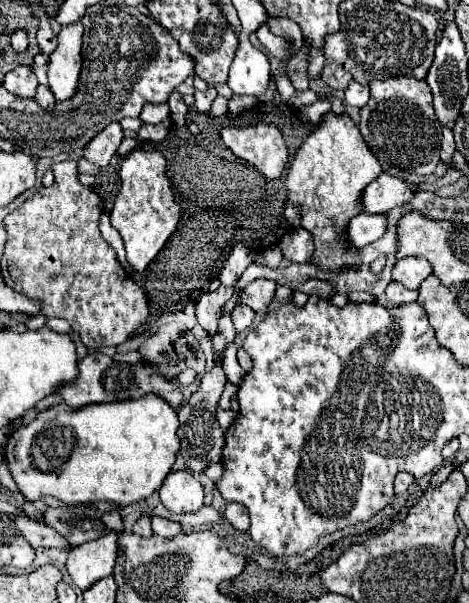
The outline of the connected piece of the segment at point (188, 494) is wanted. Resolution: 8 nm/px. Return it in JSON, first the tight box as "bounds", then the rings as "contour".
{"bounds":[159,471,205,513],"contour":[[[171,471],[159,489],[159,497],[169,513],[197,513],[205,501],[201,483],[187,471]]]}

